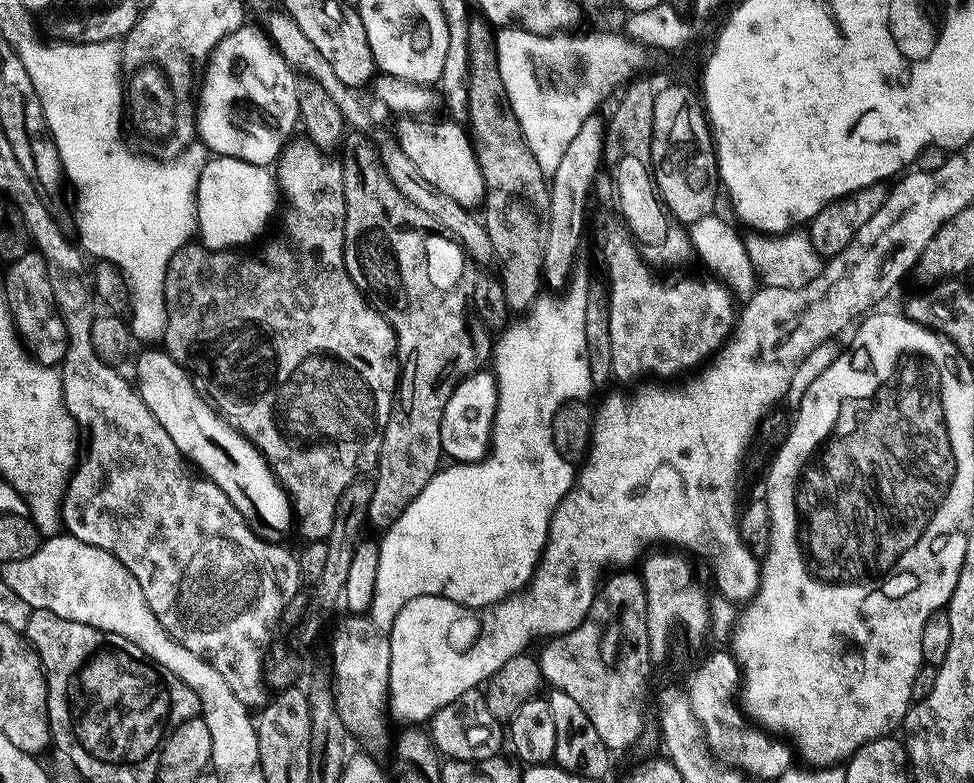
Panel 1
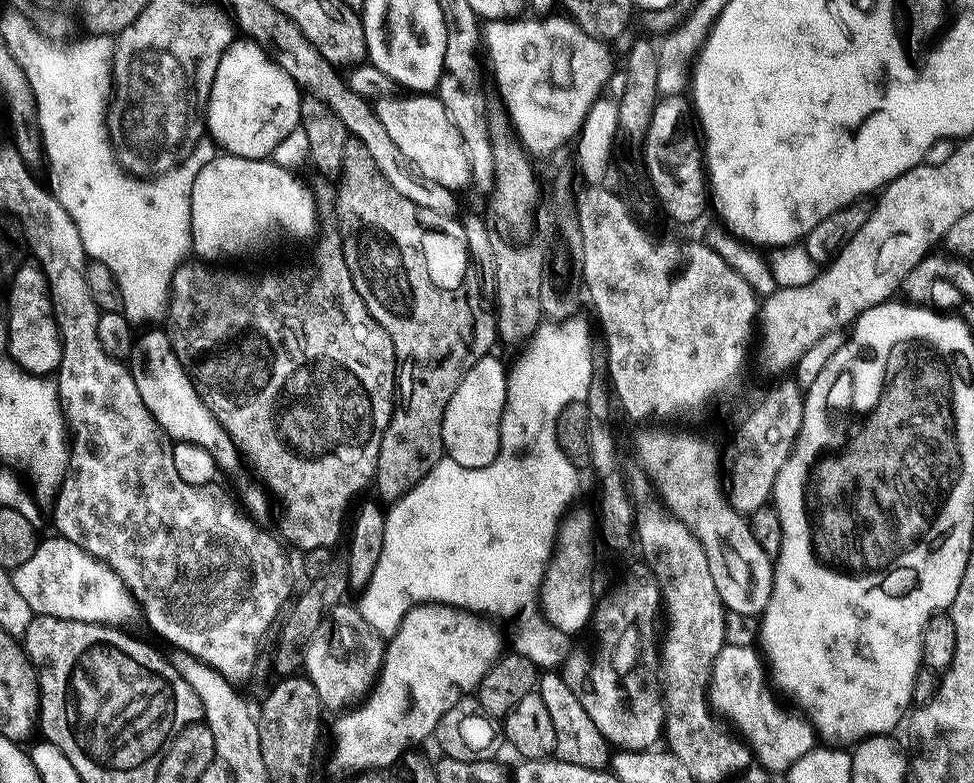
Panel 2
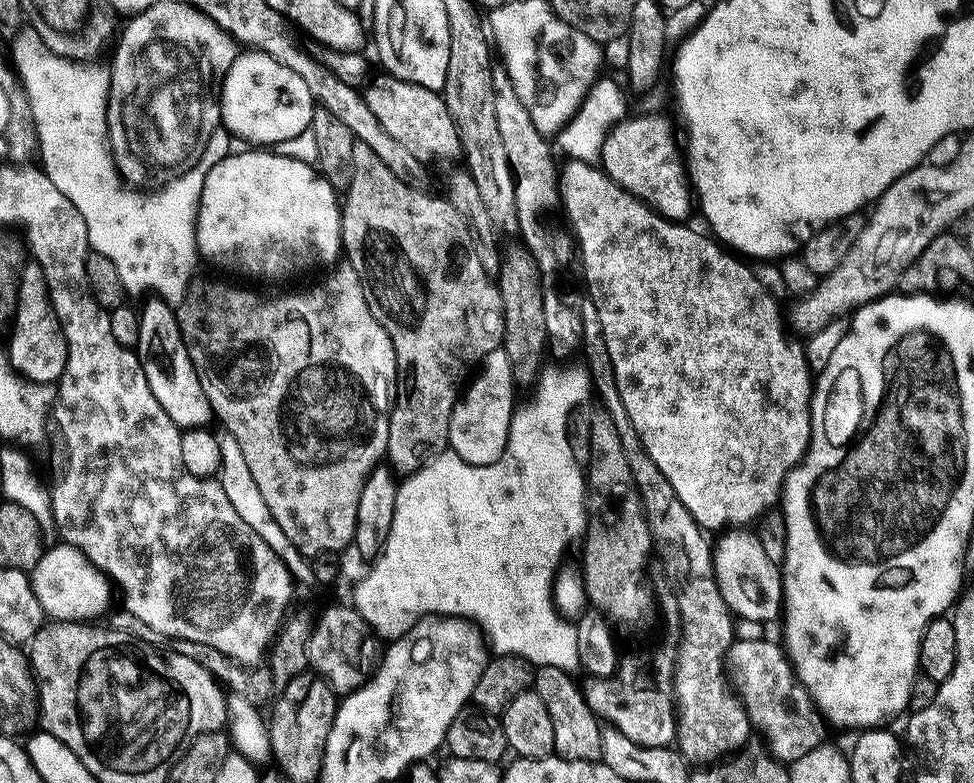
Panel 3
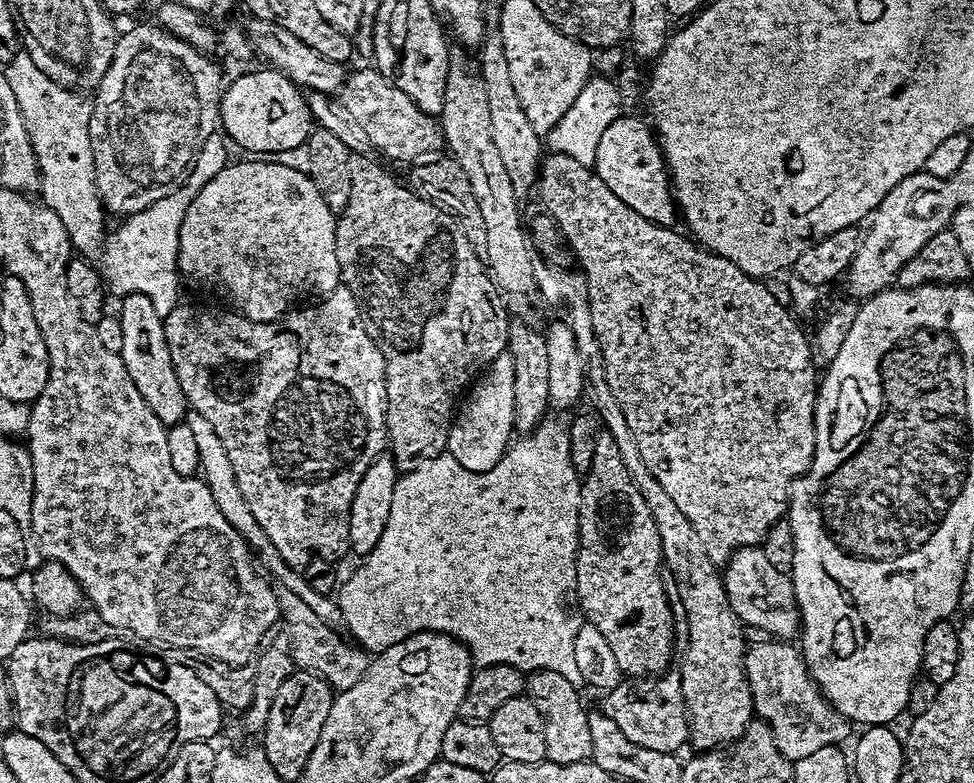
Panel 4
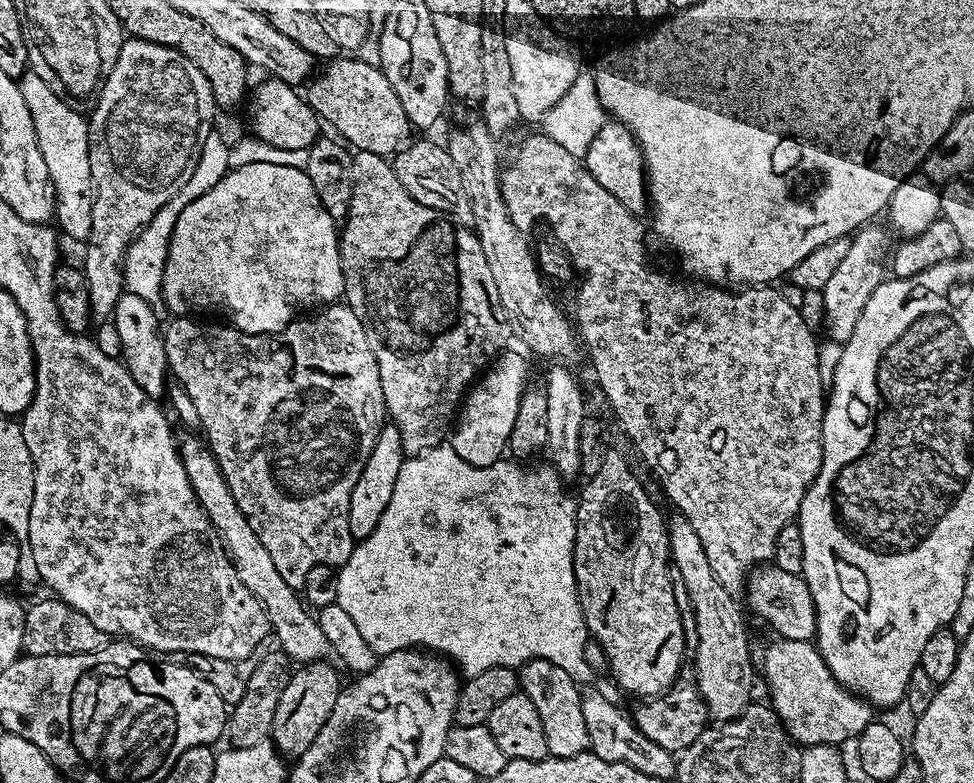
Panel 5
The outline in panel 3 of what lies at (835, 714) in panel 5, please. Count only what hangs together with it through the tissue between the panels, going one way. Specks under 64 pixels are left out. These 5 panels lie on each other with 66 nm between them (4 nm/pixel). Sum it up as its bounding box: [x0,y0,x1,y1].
[726,639,825,762]

